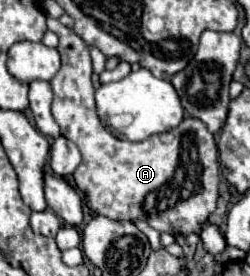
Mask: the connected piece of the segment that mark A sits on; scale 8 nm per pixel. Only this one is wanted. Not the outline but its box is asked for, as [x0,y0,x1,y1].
[48,17,218,235]

